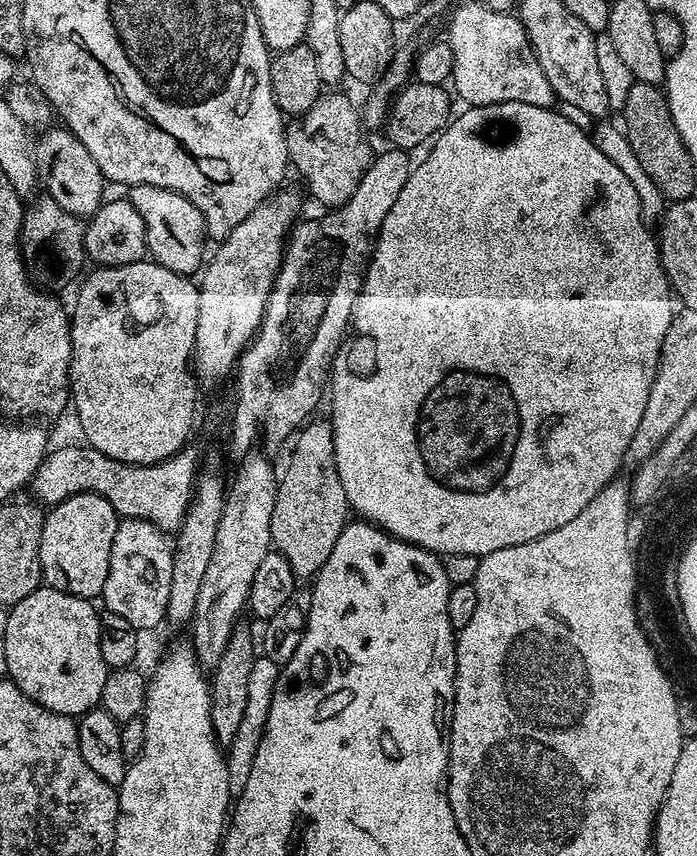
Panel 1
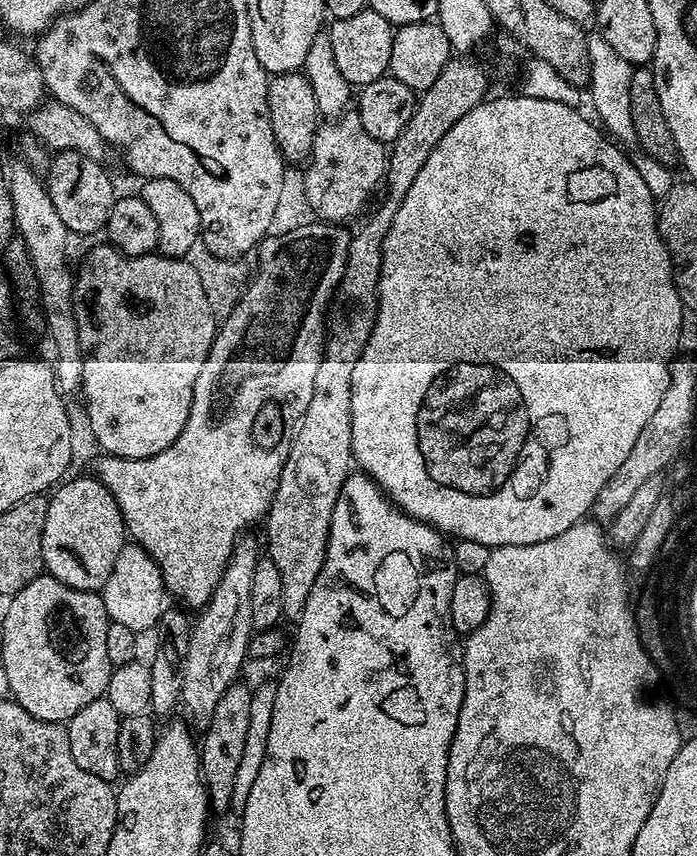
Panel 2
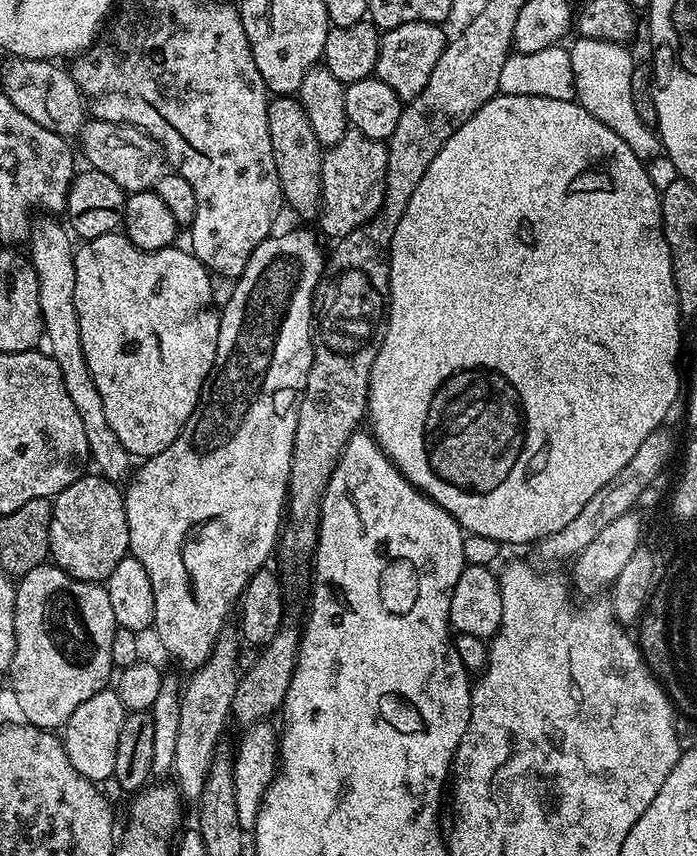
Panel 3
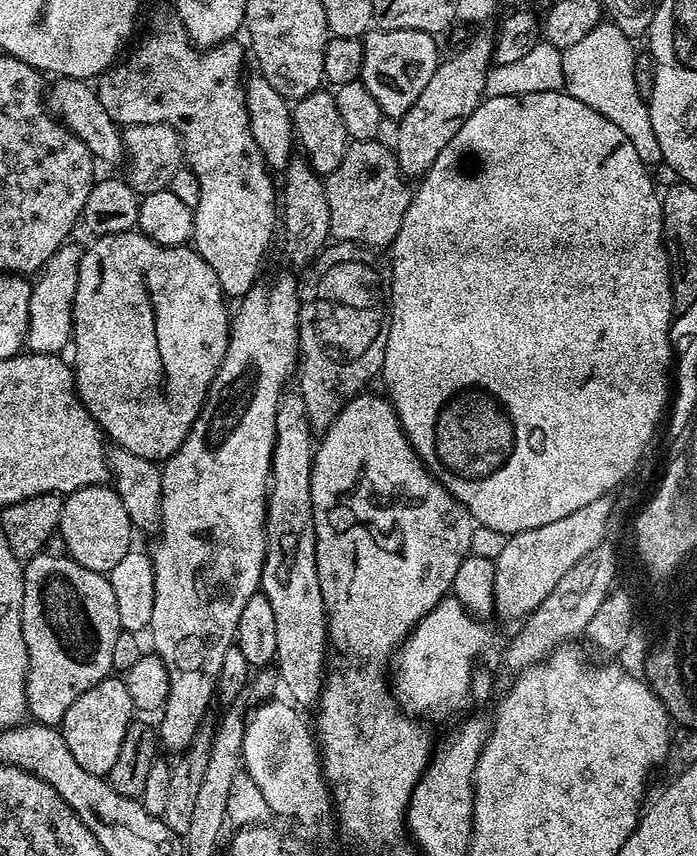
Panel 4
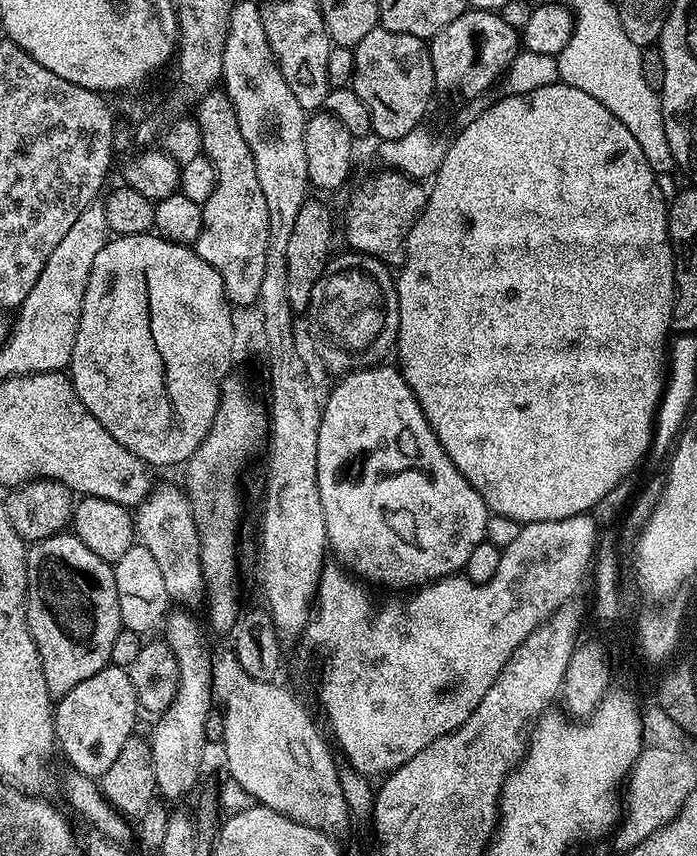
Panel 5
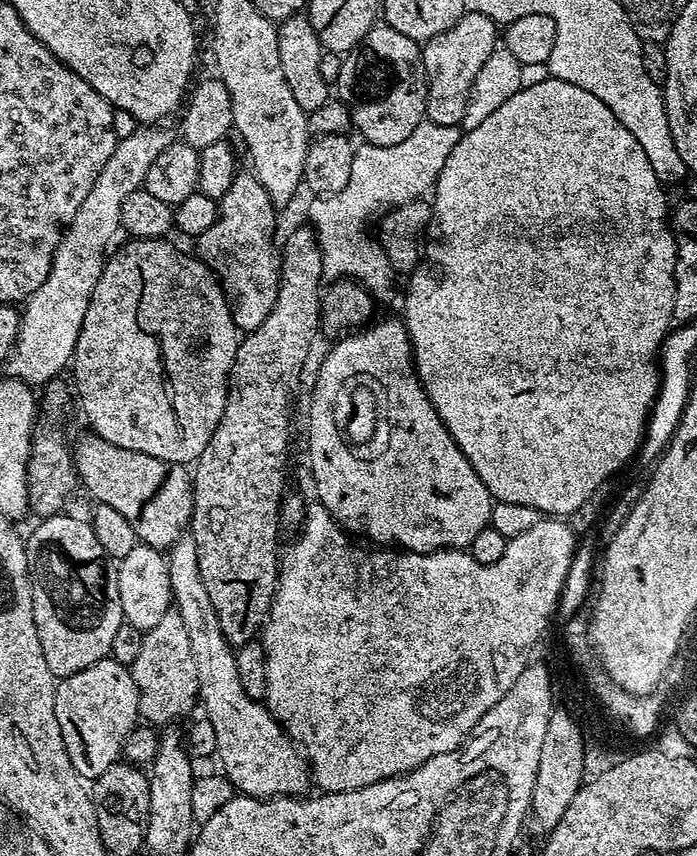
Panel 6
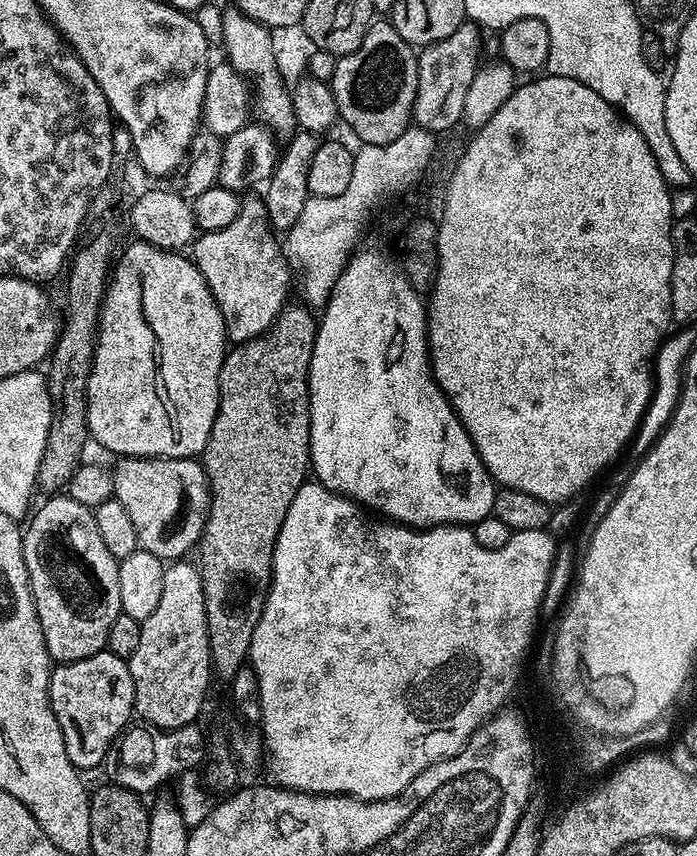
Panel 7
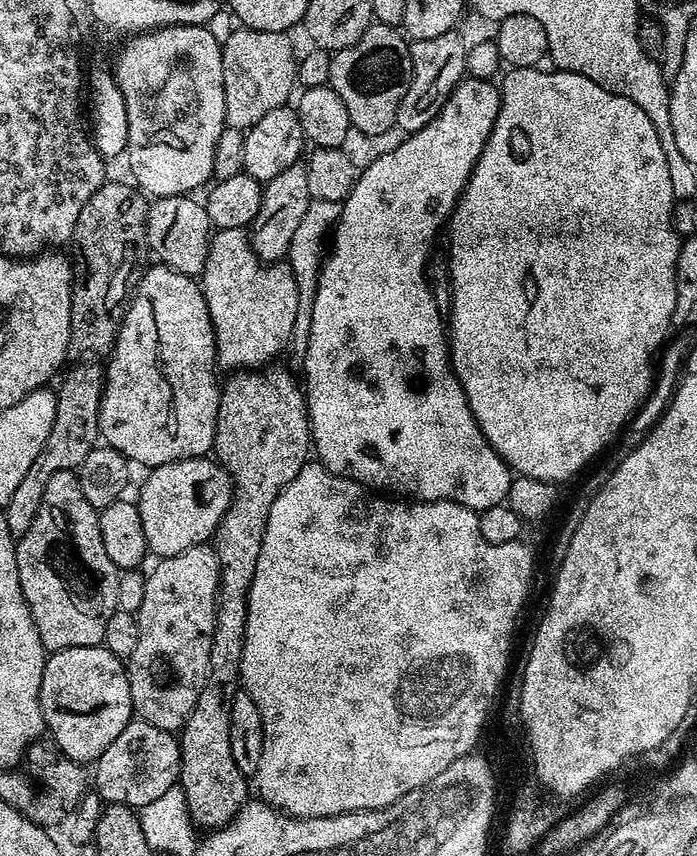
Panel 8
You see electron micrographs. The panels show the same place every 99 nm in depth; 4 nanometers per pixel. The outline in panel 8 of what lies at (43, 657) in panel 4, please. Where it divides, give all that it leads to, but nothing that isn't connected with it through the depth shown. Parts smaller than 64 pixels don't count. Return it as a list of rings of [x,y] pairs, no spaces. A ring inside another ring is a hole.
[[[75,471],[59,472],[54,474],[54,478],[50,478],[46,494],[42,494],[42,506],[38,506],[34,522],[30,522],[30,530],[26,530],[26,534],[16,540],[16,561],[18,578],[22,582],[22,594],[30,606],[34,626],[38,626],[38,634],[45,649],[57,652],[63,648],[97,646],[103,641],[106,622],[110,622],[110,614],[118,610],[116,603],[121,569],[116,568],[114,562],[110,562],[106,546],[102,546],[97,509],[92,508],[82,494]]]

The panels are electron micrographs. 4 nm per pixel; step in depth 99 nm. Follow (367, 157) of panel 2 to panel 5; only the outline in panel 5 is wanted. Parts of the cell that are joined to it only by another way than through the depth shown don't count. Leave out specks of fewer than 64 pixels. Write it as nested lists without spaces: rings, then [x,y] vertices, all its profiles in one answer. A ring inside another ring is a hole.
[[[380,171],[377,176],[362,181],[353,190],[348,200],[348,209],[344,212],[344,236],[348,239],[347,247],[351,251],[376,256],[389,266],[400,266],[404,262],[408,229],[426,206],[429,189],[419,179],[412,179],[401,172]]]

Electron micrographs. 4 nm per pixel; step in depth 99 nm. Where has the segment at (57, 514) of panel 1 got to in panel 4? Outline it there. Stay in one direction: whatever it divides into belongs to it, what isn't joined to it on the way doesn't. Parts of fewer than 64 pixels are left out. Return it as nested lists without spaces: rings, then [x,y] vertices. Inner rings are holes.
[[[103,483],[79,488],[67,493],[63,502],[58,529],[59,539],[64,539],[63,551],[78,562],[78,566],[86,566],[86,570],[105,574],[112,572],[118,561],[134,548],[130,514],[126,514],[126,506],[122,506],[122,498],[115,487]]]

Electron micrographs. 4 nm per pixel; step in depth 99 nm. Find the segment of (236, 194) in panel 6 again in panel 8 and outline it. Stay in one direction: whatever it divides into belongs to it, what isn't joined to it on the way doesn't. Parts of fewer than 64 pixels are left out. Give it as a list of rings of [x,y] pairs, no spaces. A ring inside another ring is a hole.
[[[221,228],[209,239],[208,253],[206,254],[206,262],[202,273],[202,287],[204,289],[204,297],[206,298],[206,306],[210,310],[210,322],[214,326],[214,334],[216,335],[216,363],[221,369],[227,370],[259,370],[265,366],[271,365],[276,355],[278,357],[285,351],[285,344],[290,338],[290,332],[294,325],[294,316],[298,309],[298,285],[295,281],[294,274],[291,272],[287,263],[284,262],[265,262],[259,260],[252,249],[252,242],[249,233],[243,228]]]

